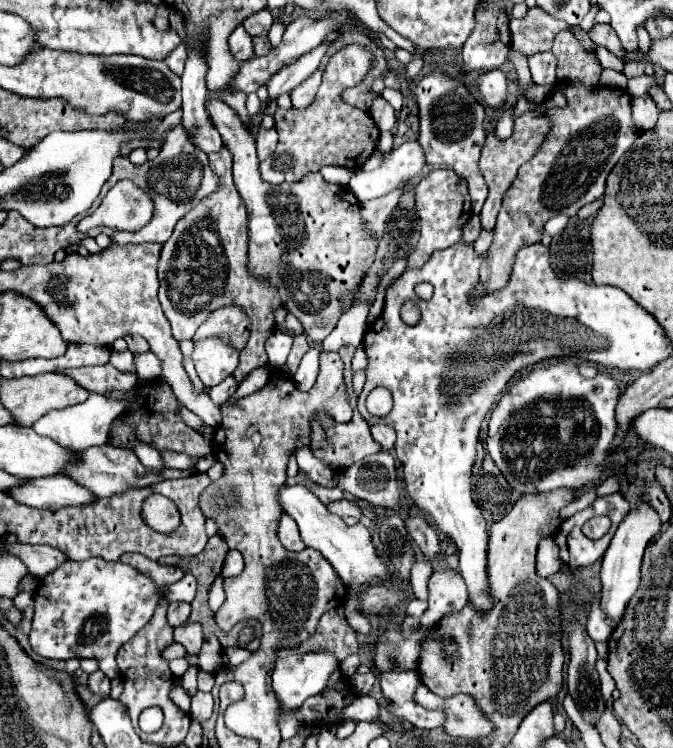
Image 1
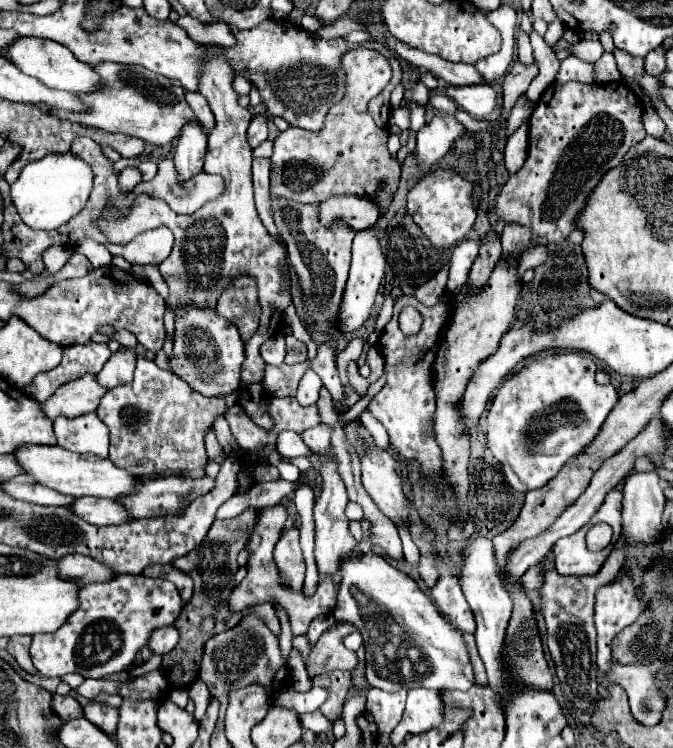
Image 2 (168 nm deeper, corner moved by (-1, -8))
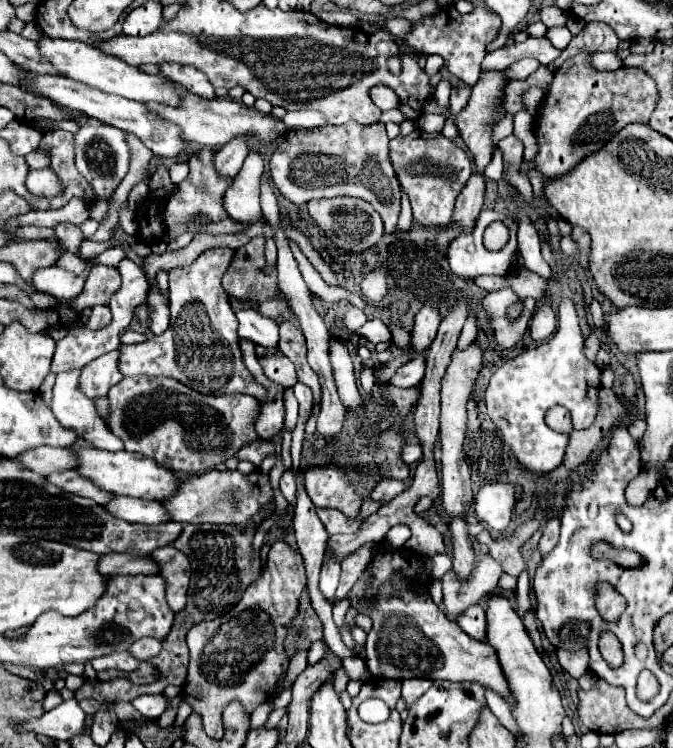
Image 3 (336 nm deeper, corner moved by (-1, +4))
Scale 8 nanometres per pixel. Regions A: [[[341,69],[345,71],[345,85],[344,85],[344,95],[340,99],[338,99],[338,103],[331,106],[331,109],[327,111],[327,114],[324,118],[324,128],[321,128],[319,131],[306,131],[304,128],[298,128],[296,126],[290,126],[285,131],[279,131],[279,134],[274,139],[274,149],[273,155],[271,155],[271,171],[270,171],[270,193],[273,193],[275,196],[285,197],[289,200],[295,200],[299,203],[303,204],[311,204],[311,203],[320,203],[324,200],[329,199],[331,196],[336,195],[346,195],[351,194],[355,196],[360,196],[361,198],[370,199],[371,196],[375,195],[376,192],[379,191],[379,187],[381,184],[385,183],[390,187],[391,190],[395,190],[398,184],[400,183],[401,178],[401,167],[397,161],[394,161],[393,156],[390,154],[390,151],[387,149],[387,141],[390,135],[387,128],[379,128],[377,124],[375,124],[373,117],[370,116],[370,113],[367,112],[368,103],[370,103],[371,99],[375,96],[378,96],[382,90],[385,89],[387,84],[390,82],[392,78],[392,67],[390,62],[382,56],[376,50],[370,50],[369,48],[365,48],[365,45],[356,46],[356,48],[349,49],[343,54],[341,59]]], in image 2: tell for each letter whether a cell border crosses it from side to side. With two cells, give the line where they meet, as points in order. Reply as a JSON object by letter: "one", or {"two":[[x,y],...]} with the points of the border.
{"A":"one"}

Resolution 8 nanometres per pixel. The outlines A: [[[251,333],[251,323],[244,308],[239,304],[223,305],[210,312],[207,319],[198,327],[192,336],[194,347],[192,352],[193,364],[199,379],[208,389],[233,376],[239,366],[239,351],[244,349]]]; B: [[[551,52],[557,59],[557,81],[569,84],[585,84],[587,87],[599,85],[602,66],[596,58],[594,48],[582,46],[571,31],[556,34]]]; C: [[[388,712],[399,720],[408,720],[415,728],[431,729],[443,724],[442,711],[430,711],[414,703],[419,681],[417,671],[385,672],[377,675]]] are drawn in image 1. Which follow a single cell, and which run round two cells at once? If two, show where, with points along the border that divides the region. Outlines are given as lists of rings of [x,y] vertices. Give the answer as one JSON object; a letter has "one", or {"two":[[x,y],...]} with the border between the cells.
{"A":{"two":[[194,342],[203,337],[217,336],[224,339],[238,351]]},"B":"one","C":"one"}

